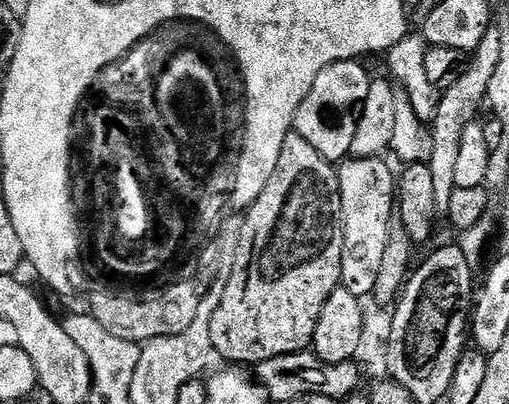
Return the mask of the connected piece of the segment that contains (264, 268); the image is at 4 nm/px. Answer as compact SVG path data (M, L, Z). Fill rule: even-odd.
M294 133L285 137L283 147L277 152L274 159L275 168L272 169L271 176L267 179L267 184L258 188L255 200L251 202L250 207L246 209L245 214L242 216L243 228L239 234L237 253L230 264L231 276L229 277L229 285L225 285L225 297L221 297L221 305L217 305L217 313L213 313L213 321L209 325L209 333L215 346L215 355L219 357L224 355L231 362L228 364L231 365L247 365L243 363L258 365L261 361L269 361L273 357L281 357L289 353L308 350L315 338L317 321L321 317L321 309L325 309L325 301L329 301L331 294L343 282L341 277L343 210L341 209L341 189L339 188L338 170L329 160L321 157L321 153L317 153L317 149L313 149L313 145L309 145L309 141L305 141L305 137Z

